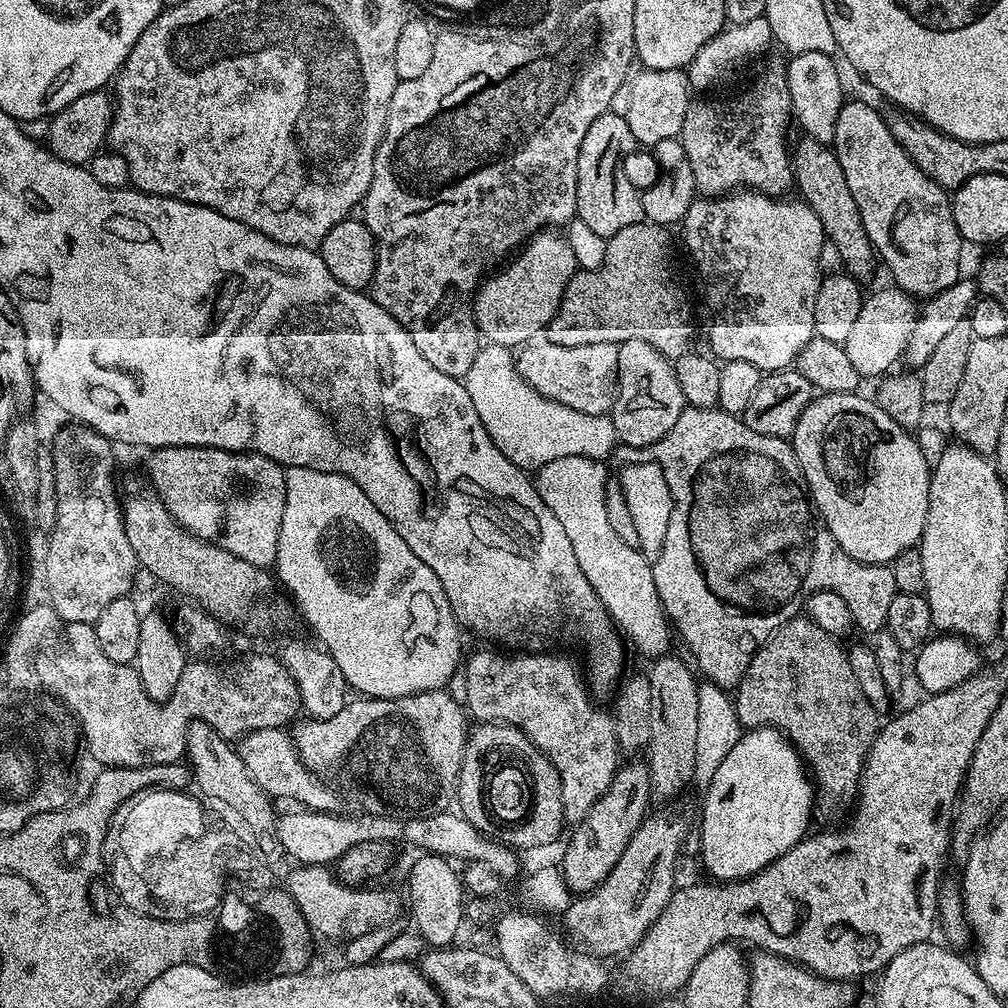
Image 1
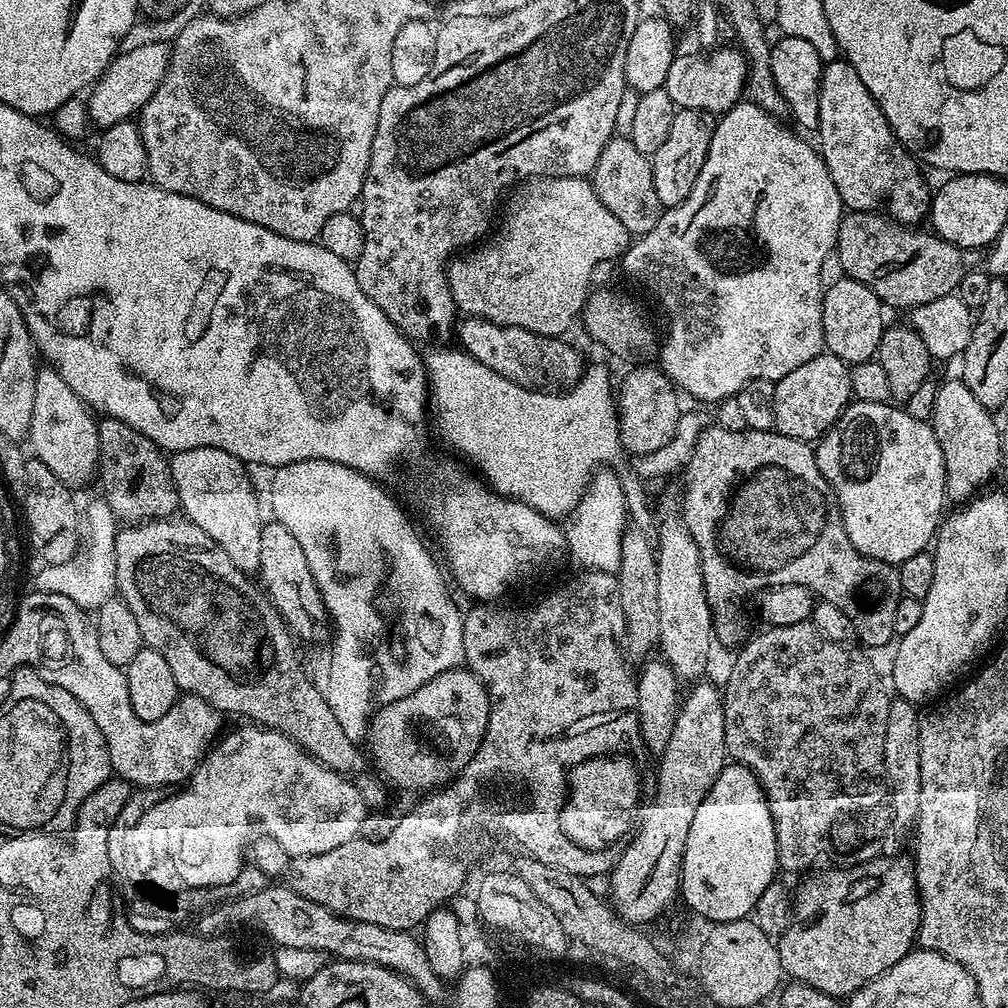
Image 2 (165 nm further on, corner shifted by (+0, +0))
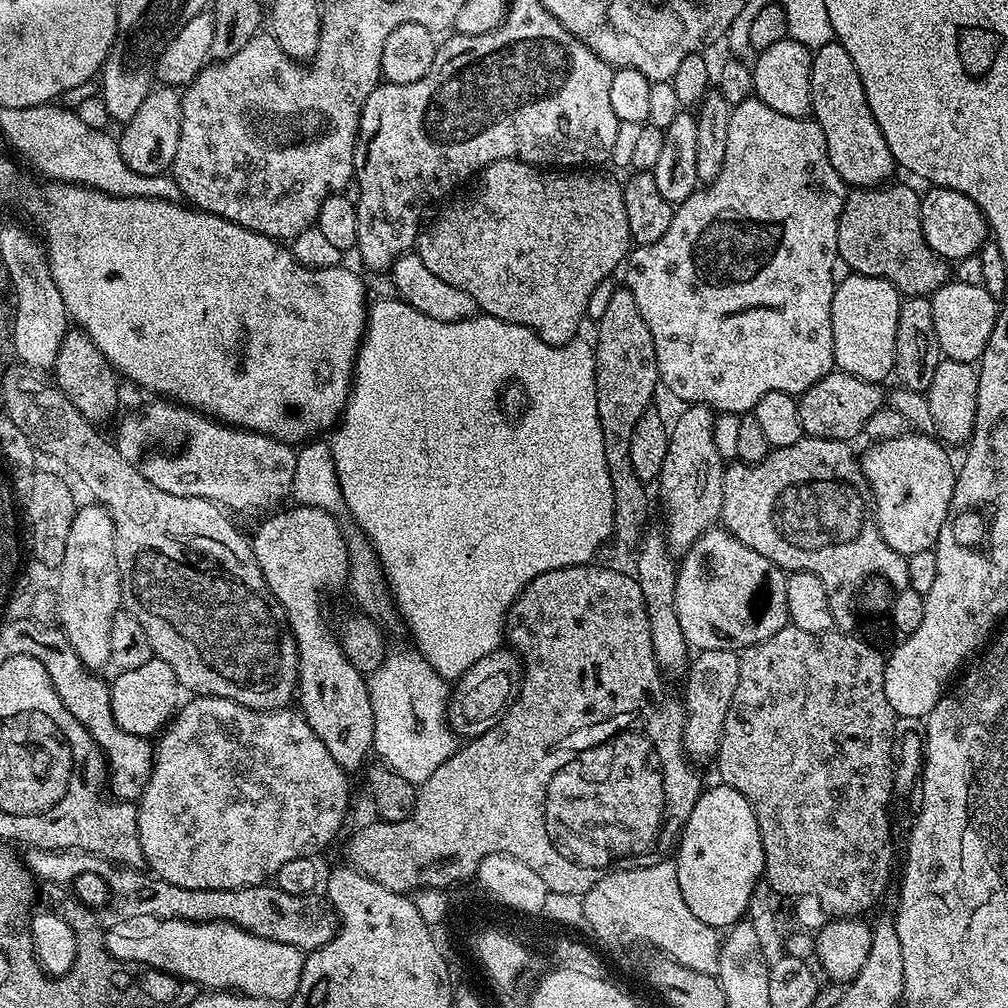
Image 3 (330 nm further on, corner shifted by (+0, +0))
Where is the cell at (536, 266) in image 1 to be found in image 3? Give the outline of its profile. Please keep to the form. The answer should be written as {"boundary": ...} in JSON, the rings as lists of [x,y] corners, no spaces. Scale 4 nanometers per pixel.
{"boundary":[[[499,160],[488,164],[479,173],[480,185],[473,196],[457,202],[453,208],[448,208],[432,225],[425,227],[418,237],[414,251],[426,262],[430,274],[442,278],[442,282],[450,282],[458,290],[466,290],[470,298],[474,298],[477,309],[485,316],[493,316],[518,326],[526,326],[540,335],[547,344],[566,344],[569,340],[577,339],[580,323],[588,312],[588,299],[600,288],[600,283],[625,263],[630,252],[630,237],[626,222],[626,202],[624,189],[619,183],[615,184],[608,176],[591,176],[588,170],[541,170],[539,167],[524,164],[520,160]]]}

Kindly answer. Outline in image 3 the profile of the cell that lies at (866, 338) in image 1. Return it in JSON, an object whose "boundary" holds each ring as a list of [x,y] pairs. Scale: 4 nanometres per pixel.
{"boundary":[[[953,279],[932,293],[930,299],[934,310],[934,334],[938,334],[941,353],[949,360],[967,364],[979,361],[994,330],[998,311],[997,297],[988,293],[983,284],[968,286],[966,282]]]}

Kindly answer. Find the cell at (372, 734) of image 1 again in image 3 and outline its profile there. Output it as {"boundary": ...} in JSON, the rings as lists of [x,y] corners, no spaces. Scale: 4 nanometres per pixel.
{"boundary":[[[501,646],[486,654],[451,685],[448,697],[448,727],[460,738],[486,734],[507,712],[522,679],[522,661],[515,651]]]}

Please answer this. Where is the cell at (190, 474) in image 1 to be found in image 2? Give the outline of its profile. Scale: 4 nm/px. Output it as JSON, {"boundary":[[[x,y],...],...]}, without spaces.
{"boundary":[[[275,522],[264,524],[258,576],[262,581],[263,591],[297,641],[324,644],[328,640],[329,643],[334,629],[328,619],[326,606],[322,602],[318,582],[314,582],[314,574],[310,574],[310,565],[306,562],[306,553],[303,552],[302,545],[294,539],[294,534],[290,534],[290,530],[286,530],[286,526]]]}

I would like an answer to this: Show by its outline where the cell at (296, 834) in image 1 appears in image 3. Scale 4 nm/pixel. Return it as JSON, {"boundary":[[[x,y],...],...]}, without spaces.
{"boundary":[[[193,695],[189,700],[192,701],[188,705],[185,703],[178,714],[172,717],[167,727],[159,733],[158,743],[154,748],[152,773],[136,809],[138,834],[148,868],[161,880],[170,882],[174,886],[186,886],[190,890],[230,890],[271,881],[276,872],[288,862],[303,856],[315,857],[316,852],[322,851],[339,834],[340,827],[344,824],[344,815],[348,812],[348,780],[350,780],[349,773],[340,767],[338,761],[330,758],[330,750],[326,750],[322,738],[318,738],[318,734],[310,730],[308,723],[296,710],[259,712],[238,702],[230,702],[230,698],[217,696]]]}

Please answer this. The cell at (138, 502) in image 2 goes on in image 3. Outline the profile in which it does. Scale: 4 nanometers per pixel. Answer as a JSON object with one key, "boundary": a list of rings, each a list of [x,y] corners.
{"boundary":[[[69,330],[62,338],[58,358],[51,371],[56,375],[55,387],[93,424],[103,425],[107,416],[115,417],[120,408],[118,400],[118,373],[108,359],[93,346],[92,341],[79,330]]]}

